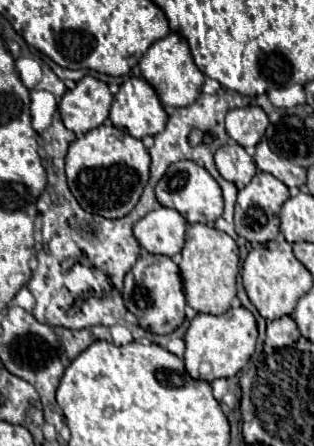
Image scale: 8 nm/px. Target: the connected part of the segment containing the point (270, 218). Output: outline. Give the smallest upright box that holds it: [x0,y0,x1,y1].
[235,171,289,243]

